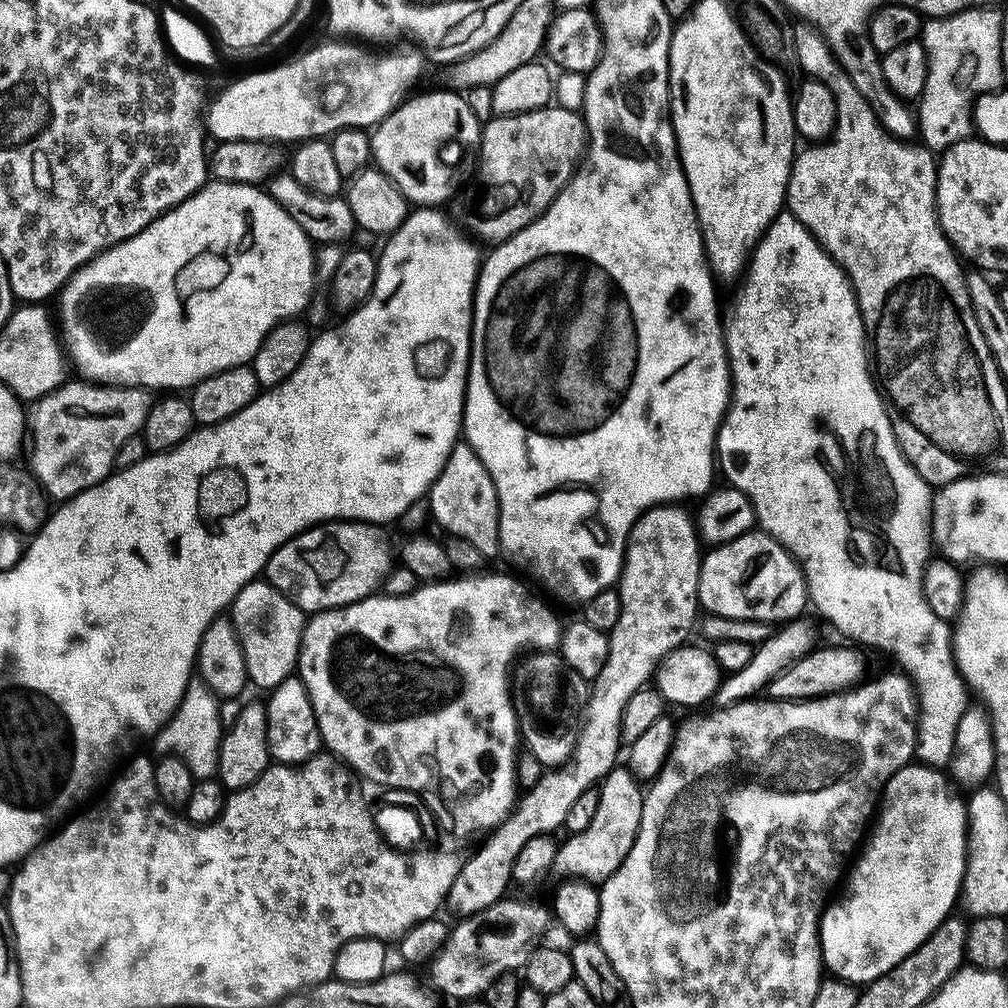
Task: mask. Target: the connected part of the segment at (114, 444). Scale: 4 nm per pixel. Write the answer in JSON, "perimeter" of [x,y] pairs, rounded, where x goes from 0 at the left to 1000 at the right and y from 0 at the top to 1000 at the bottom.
{"perimeter":[[[63,379],[56,388],[52,388],[47,393],[43,393],[36,397],[31,402],[30,412],[27,414],[26,421],[30,426],[30,438],[32,435],[32,461],[30,467],[35,472],[36,477],[40,479],[40,483],[44,485],[49,493],[52,492],[56,498],[63,498],[70,496],[71,493],[77,491],[81,486],[92,484],[97,478],[101,478],[112,467],[112,460],[114,458],[114,451],[117,450],[118,444],[130,433],[136,432],[143,424],[143,416],[147,413],[149,404],[149,396],[147,397],[148,390],[144,386],[134,383],[116,383],[110,379],[82,379],[83,381],[69,381]]]}

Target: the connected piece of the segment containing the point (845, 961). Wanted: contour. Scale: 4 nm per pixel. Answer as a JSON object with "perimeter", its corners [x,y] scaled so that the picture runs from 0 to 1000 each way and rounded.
{"perimeter":[[[912,756],[900,758],[895,764],[891,764],[882,772],[881,778],[875,787],[875,797],[871,802],[871,813],[868,814],[868,817],[870,816],[869,822],[867,822],[867,817],[855,844],[848,850],[848,853],[850,852],[849,858],[846,859],[845,866],[841,869],[841,882],[838,883],[837,890],[834,893],[827,894],[828,892],[826,892],[818,900],[813,911],[813,950],[816,959],[820,963],[822,960],[826,964],[823,964],[824,967],[830,973],[840,974],[845,978],[850,978],[849,976],[860,978],[873,968],[880,967],[884,960],[889,960],[891,954],[895,954],[895,950],[899,950],[908,940],[915,938],[915,935],[919,935],[922,927],[947,902],[944,900],[950,897],[950,890],[953,888],[956,880],[956,858],[960,851],[960,808],[957,795],[954,793],[954,790],[952,794],[951,788],[953,789],[945,781],[941,771],[936,765],[920,761]]]}

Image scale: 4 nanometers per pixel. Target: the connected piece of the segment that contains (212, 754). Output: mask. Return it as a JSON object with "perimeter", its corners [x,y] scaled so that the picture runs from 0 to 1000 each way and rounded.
{"perimeter":[[[201,677],[188,678],[175,706],[153,730],[156,747],[179,750],[194,774],[205,774],[215,769],[219,733],[220,719],[216,691]]]}

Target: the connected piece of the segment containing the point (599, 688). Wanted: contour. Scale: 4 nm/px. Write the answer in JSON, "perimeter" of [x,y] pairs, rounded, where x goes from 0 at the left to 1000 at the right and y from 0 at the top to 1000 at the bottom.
{"perimeter":[[[660,498],[635,511],[627,529],[623,531],[623,542],[619,546],[619,562],[613,576],[613,586],[617,597],[617,609],[613,621],[609,621],[603,631],[604,649],[597,665],[585,683],[582,691],[583,704],[579,714],[579,723],[573,726],[571,741],[565,748],[566,757],[559,764],[544,764],[536,771],[529,782],[523,783],[515,791],[512,802],[499,816],[489,822],[478,841],[465,848],[458,863],[453,865],[444,891],[455,910],[475,908],[478,902],[485,901],[501,888],[503,877],[507,876],[508,859],[514,845],[522,839],[526,831],[543,828],[559,818],[563,805],[569,800],[573,788],[583,782],[594,779],[599,771],[612,761],[611,748],[616,745],[615,712],[621,704],[621,696],[631,687],[636,686],[642,674],[646,674],[655,656],[671,643],[680,638],[683,626],[690,615],[692,608],[692,577],[694,576],[694,558],[696,555],[696,536],[692,531],[692,520],[681,505],[667,498]]]}

